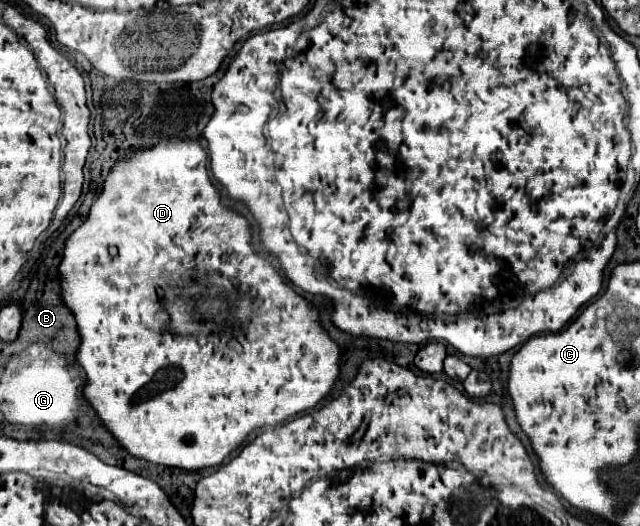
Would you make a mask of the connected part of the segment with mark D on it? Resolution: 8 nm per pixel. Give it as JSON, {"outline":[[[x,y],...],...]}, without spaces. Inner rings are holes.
{"outline":[[[193,139],[165,141],[165,145],[157,145],[157,149],[147,149],[145,153],[129,153],[129,157],[123,157],[107,175],[105,187],[101,195],[97,197],[97,201],[93,203],[87,221],[77,231],[73,231],[71,237],[67,239],[65,255],[59,265],[59,275],[61,275],[63,301],[75,313],[79,335],[81,335],[77,361],[83,369],[87,369],[85,397],[97,411],[97,417],[103,421],[103,425],[115,435],[115,439],[123,445],[123,449],[127,449],[133,457],[145,459],[149,463],[161,463],[167,467],[187,469],[187,471],[219,465],[233,449],[237,449],[245,441],[245,437],[253,429],[273,427],[281,423],[283,419],[291,419],[297,413],[313,409],[331,391],[339,375],[339,353],[341,351],[319,325],[320,315],[328,309],[328,303],[318,303],[314,306],[307,299],[299,297],[283,281],[283,277],[267,263],[263,255],[253,253],[253,247],[249,247],[251,245],[249,241],[251,241],[251,229],[247,221],[239,213],[235,213],[233,209],[221,203],[219,191],[215,189],[215,185],[211,183],[207,175],[207,153]],[[174,299],[177,311],[185,311],[188,306],[194,307],[194,311],[202,311],[202,317],[210,319],[199,321],[199,335],[177,335],[169,329],[171,319],[167,306],[169,300]]]}

